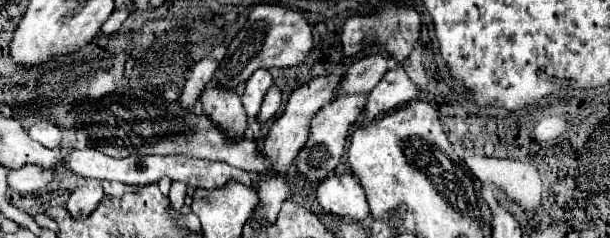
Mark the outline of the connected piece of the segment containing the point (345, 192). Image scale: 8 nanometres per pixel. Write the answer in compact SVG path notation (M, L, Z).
M330 175L316 187L318 205L332 215L364 221L368 211L366 193L356 175Z

